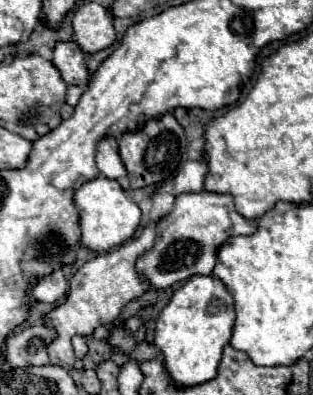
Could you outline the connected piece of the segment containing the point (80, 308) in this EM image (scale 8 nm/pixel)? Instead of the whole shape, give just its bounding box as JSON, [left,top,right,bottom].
[43,223,155,367]

